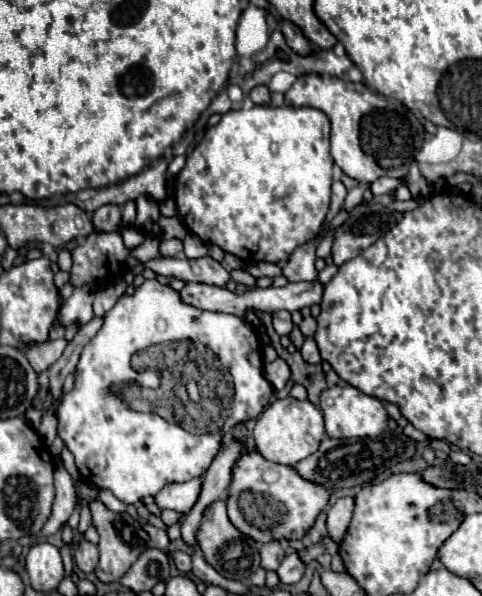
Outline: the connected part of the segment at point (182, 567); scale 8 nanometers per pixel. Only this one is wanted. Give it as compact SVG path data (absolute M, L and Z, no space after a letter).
M177 551L173 559L175 559L175 565L177 565L179 573L183 573L183 575L189 575L191 573L191 557L187 553Z

